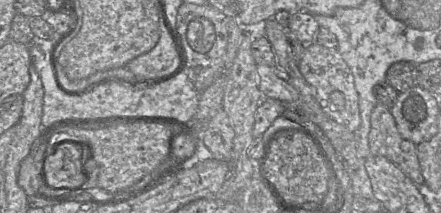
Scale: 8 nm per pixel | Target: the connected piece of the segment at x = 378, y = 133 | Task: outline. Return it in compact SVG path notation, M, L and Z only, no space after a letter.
M377 102L371 113L370 123L370 153L392 161L417 186L424 184L416 145L402 137L390 110Z

